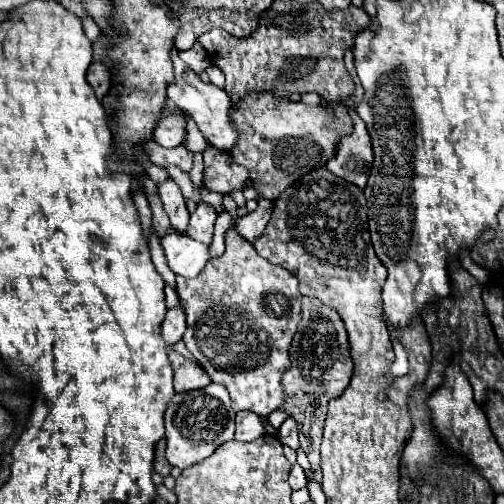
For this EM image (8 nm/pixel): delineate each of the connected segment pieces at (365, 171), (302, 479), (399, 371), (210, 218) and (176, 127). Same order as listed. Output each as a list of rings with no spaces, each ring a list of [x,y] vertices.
[[[348,109],[348,115],[354,123],[354,129],[350,135],[340,137],[338,149],[334,151],[334,157],[326,163],[326,169],[364,189],[374,161],[372,143],[366,124],[358,117],[358,113],[354,109]]]
[[[296,463],[294,467],[292,467],[292,471],[290,471],[290,487],[296,491],[296,489],[302,489],[302,487],[306,487],[306,475],[304,475],[304,471],[302,471],[302,467]]]
[[[394,341],[394,353],[396,353],[396,361],[390,365],[390,377],[400,377],[400,375],[408,373],[406,349],[398,341]]]
[[[200,203],[196,207],[196,211],[190,215],[190,223],[188,223],[188,235],[196,241],[202,241],[204,245],[212,243],[212,233],[214,233],[214,223],[216,223],[218,213],[214,211],[214,207]]]
[[[172,113],[164,119],[160,119],[160,123],[154,131],[154,141],[164,147],[182,145],[182,141],[186,139],[186,121],[188,121],[188,117],[184,113]]]

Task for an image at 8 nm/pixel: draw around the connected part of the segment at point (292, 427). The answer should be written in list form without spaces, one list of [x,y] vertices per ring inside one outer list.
[[[287,418],[277,432],[277,439],[283,444],[297,451],[300,447],[298,427],[293,418]]]

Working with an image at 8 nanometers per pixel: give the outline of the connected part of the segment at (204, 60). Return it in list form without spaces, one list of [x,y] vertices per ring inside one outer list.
[[[196,43],[188,51],[180,51],[180,59],[184,63],[188,63],[196,73],[202,73],[210,65],[210,59],[208,59],[208,55],[206,55],[206,51],[204,51],[204,47],[200,43]]]

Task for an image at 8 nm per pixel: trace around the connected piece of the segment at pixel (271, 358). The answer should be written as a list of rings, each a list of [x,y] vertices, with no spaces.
[[[234,227],[226,231],[226,251],[222,257],[212,259],[198,277],[184,279],[178,277],[178,297],[186,309],[188,329],[184,333],[184,343],[188,351],[196,357],[202,369],[210,375],[214,383],[220,383],[228,389],[234,411],[252,411],[256,415],[268,417],[278,405],[284,405],[286,395],[280,385],[284,371],[290,367],[288,349],[296,327],[300,323],[300,291],[298,279],[282,269],[264,261],[252,243],[248,243]]]

